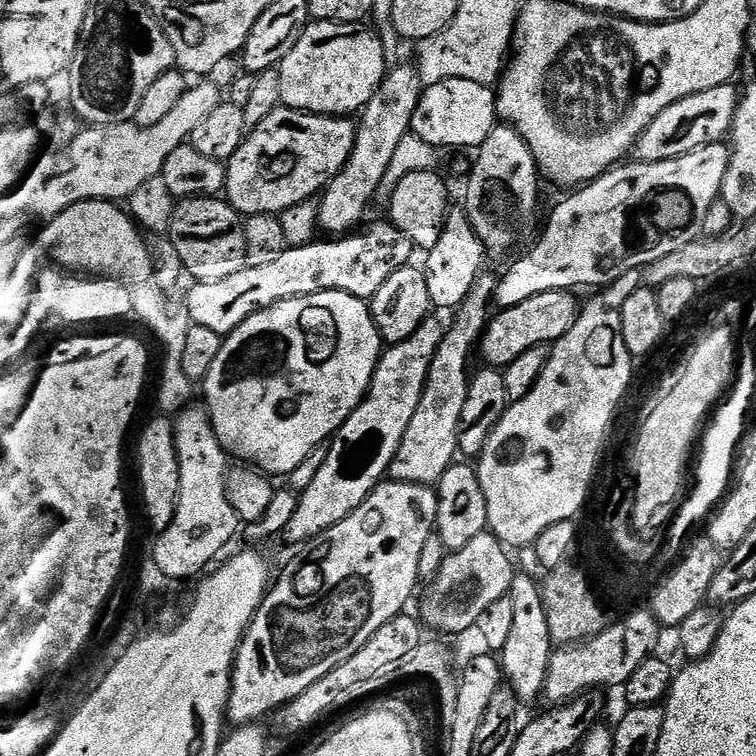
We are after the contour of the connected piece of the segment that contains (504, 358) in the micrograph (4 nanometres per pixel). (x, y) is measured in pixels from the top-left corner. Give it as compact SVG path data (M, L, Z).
M571 291L547 292L526 298L526 302L518 302L518 306L497 311L497 316L495 313L489 319L488 326L478 341L478 352L484 355L483 363L500 370L514 362L514 358L526 354L526 350L561 340L578 315L578 303L572 296L575 295Z

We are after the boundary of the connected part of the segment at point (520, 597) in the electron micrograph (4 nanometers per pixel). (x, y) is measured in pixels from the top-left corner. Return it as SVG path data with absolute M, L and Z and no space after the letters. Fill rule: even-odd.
M513 575L512 588L507 596L514 602L514 623L506 637L506 646L498 653L503 679L517 700L540 700L544 690L544 675L548 669L548 659L552 657L554 643L547 625L546 611L543 610L541 585L528 576Z

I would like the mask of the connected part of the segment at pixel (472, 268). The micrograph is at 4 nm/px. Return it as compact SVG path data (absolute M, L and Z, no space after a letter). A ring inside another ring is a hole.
M452 210L444 217L444 229L434 242L432 248L427 249L428 261L422 264L426 287L430 289L433 309L448 308L455 310L470 294L470 286L479 278L482 269L485 267L486 251L484 245L474 232L470 224L470 218L464 210Z

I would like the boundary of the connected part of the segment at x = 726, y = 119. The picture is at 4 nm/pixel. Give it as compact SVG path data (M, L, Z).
M735 83L714 86L710 90L702 90L698 94L690 94L674 106L666 106L650 126L638 138L634 149L637 161L649 164L673 160L682 154L690 154L694 150L704 148L707 144L719 144L732 131L735 108L739 104L741 93Z

